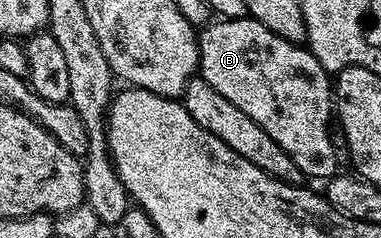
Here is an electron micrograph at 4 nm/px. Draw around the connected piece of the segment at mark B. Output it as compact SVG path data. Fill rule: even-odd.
M250 18L216 19L198 33L197 39L202 80L217 94L225 94L237 110L245 110L293 158L304 177L316 176L326 182L336 175L339 160L331 141L333 80L310 48L289 42Z

